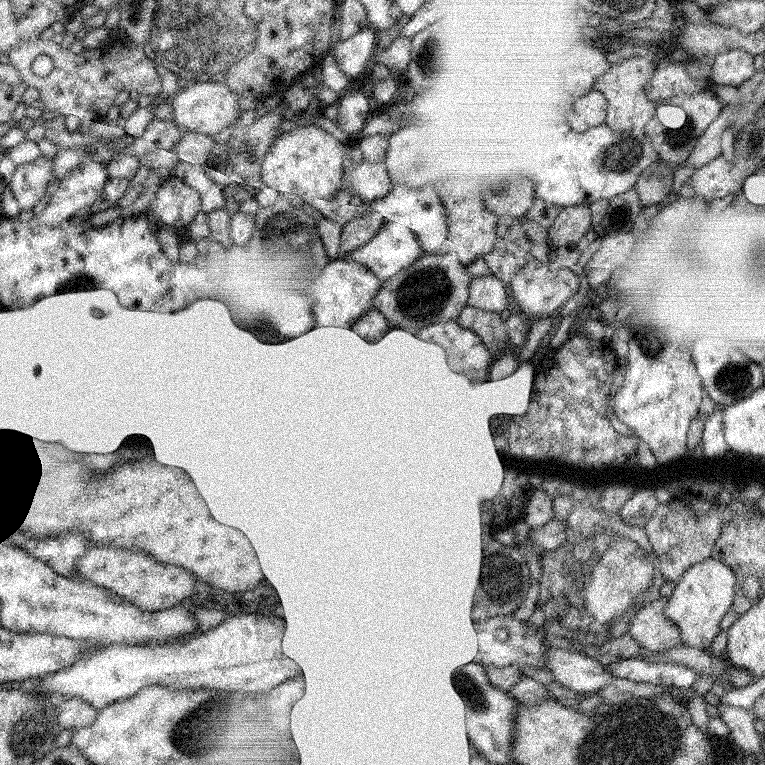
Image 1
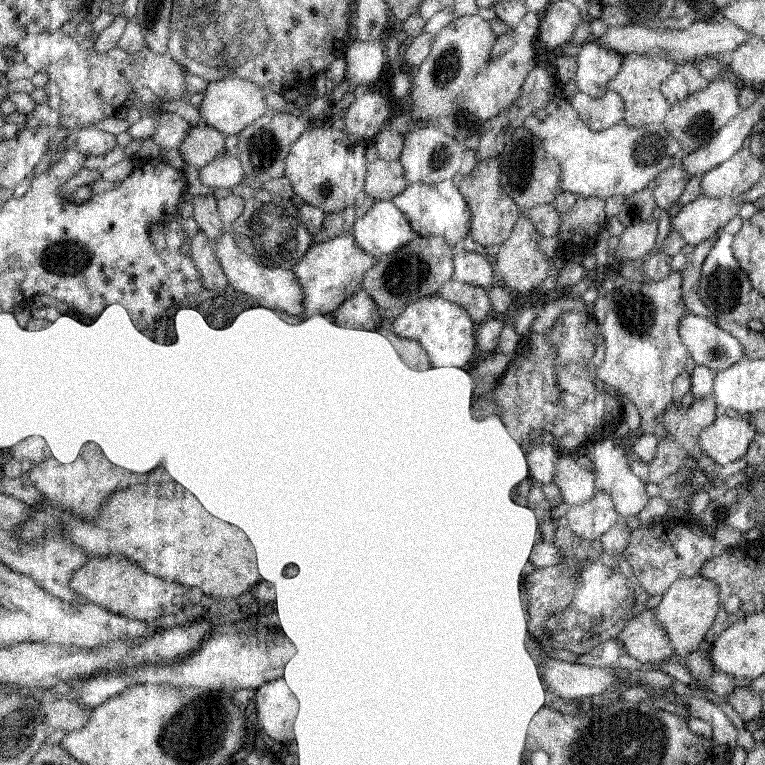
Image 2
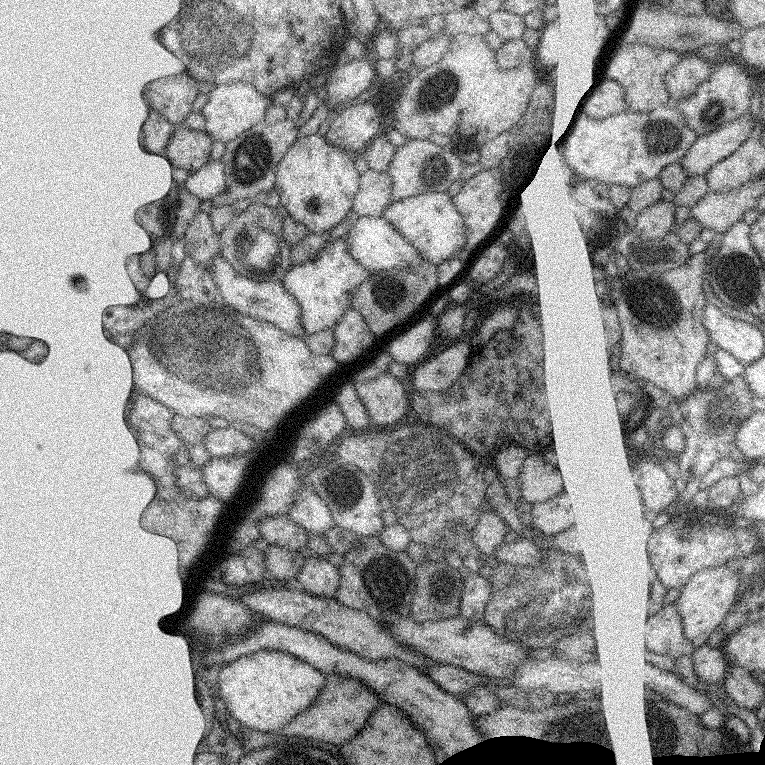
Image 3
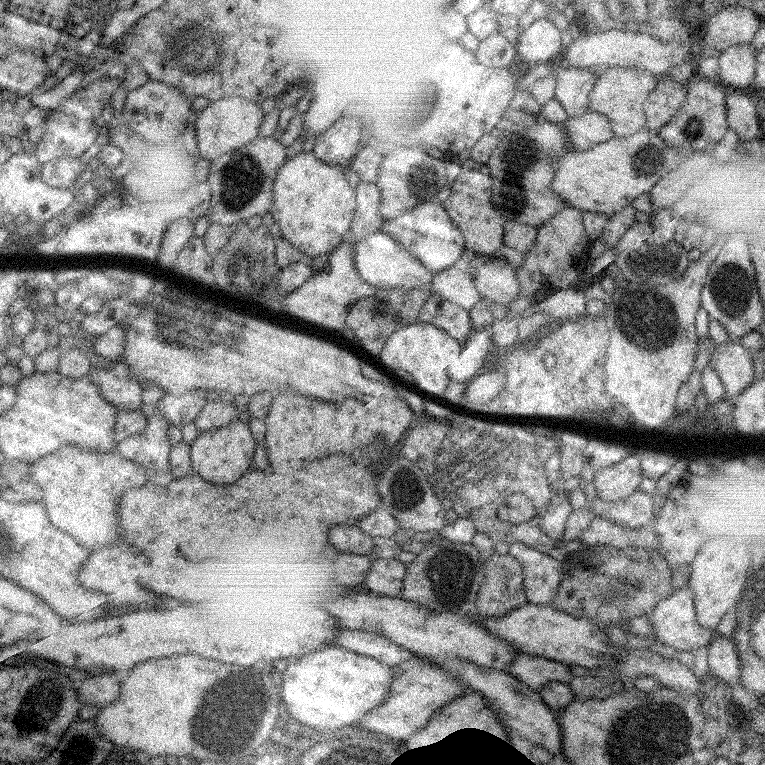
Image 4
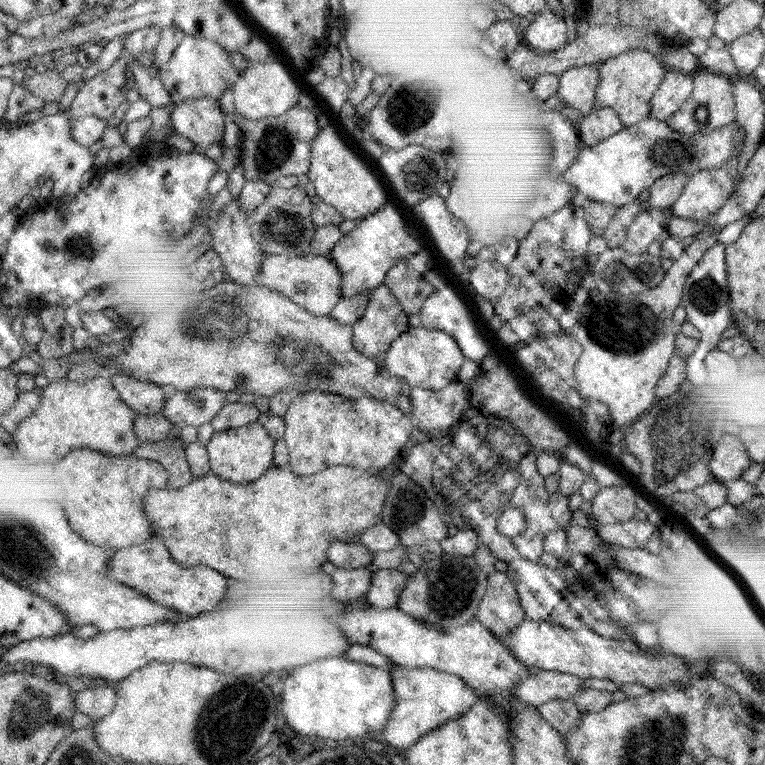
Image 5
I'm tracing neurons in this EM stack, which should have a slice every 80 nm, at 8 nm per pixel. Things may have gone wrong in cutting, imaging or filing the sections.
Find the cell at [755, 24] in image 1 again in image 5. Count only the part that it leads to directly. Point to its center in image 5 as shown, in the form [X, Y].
[740, 16]

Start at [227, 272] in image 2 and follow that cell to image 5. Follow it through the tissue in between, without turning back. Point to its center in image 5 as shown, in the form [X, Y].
[312, 280]

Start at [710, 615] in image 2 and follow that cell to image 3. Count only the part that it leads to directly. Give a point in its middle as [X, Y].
[706, 599]

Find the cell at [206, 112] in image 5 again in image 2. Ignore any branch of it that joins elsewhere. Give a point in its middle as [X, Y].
[203, 145]

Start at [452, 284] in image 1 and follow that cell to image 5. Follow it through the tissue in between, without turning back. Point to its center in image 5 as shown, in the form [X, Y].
[413, 280]

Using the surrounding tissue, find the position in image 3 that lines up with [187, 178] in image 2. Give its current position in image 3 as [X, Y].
[179, 186]

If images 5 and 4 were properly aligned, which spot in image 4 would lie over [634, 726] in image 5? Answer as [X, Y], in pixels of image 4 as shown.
[639, 721]

